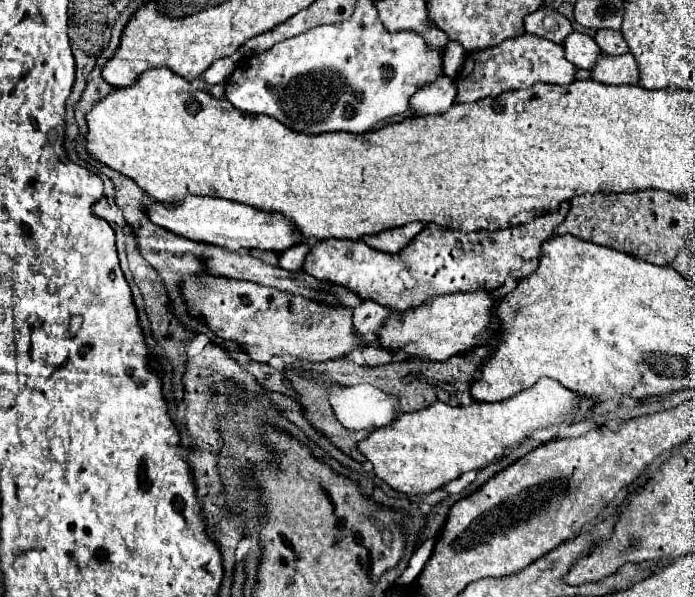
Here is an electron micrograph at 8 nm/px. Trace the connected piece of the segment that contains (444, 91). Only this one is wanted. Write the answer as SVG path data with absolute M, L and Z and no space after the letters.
M448 75L438 77L434 83L422 87L410 99L410 107L416 115L430 115L430 113L446 113L456 99L456 81Z

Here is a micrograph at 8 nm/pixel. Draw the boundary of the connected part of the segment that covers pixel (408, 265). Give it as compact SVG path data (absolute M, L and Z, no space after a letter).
M562 203L554 213L544 213L526 225L496 229L494 233L486 229L462 233L456 229L442 229L440 225L428 225L400 253L376 251L366 247L364 241L324 239L310 247L302 271L318 281L342 285L358 297L372 299L392 311L406 311L434 295L498 289L504 285L506 277L514 277L516 281L528 277L538 267L542 243L554 235L556 225L564 221L568 209L570 203Z

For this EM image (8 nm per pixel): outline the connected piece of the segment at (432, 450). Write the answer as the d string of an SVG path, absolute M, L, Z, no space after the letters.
M540 379L530 389L510 397L508 401L472 403L468 407L450 407L436 401L420 411L402 413L390 425L374 429L368 439L358 443L358 451L372 463L378 479L406 495L420 495L440 489L444 483L462 473L480 469L502 455L504 447L520 443L528 431L562 421L574 423L596 411L592 401L570 393L554 379Z

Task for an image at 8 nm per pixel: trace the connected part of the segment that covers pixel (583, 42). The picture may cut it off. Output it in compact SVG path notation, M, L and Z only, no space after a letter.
M578 31L570 33L562 41L562 45L564 45L566 59L578 69L590 71L598 59L598 55L600 55L600 49L598 49L598 45L594 45L594 39L584 35L584 33L578 33Z

